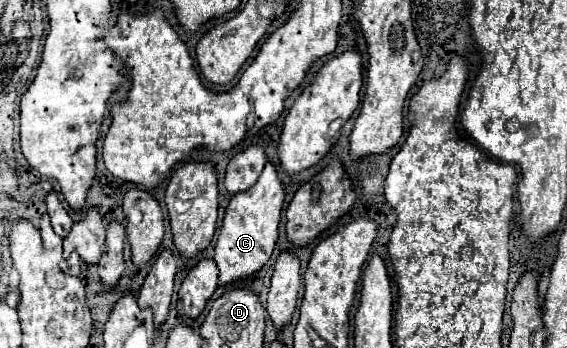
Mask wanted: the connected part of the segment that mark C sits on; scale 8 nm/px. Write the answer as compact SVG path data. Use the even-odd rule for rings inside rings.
M267 162L255 186L231 198L225 218L223 218L221 234L215 244L215 258L213 258L219 268L219 286L227 286L235 280L245 280L267 264L267 260L273 254L277 236L279 236L283 200L285 200L283 186L271 162Z

